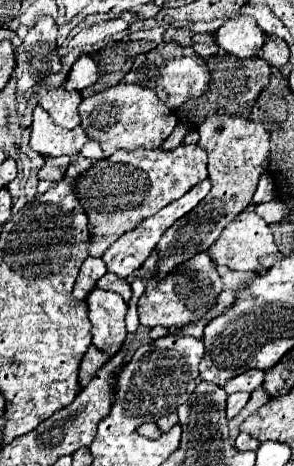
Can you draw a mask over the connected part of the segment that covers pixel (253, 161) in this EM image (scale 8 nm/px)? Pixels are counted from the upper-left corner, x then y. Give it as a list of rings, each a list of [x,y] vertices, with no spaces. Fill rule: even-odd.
[[[215,114],[211,118],[207,118],[201,126],[199,126],[199,146],[209,154],[209,178],[213,180],[213,188],[211,192],[193,208],[193,212],[185,214],[183,218],[179,218],[171,228],[167,228],[167,232],[161,236],[159,244],[157,244],[157,274],[155,280],[161,282],[175,266],[183,264],[185,260],[193,258],[199,252],[207,252],[207,248],[219,238],[219,234],[223,232],[223,228],[227,224],[231,224],[249,204],[251,198],[255,194],[257,182],[261,172],[267,170],[267,156],[269,156],[269,132],[263,128],[263,124],[259,122],[249,122],[241,116],[227,116],[227,114]]]

